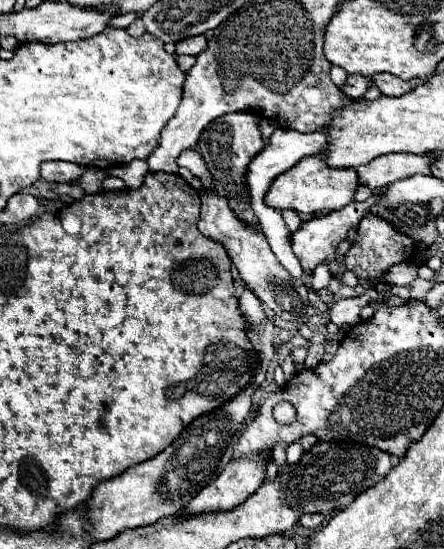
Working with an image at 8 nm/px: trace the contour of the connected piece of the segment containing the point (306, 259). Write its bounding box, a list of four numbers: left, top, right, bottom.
[291,195,379,273]

